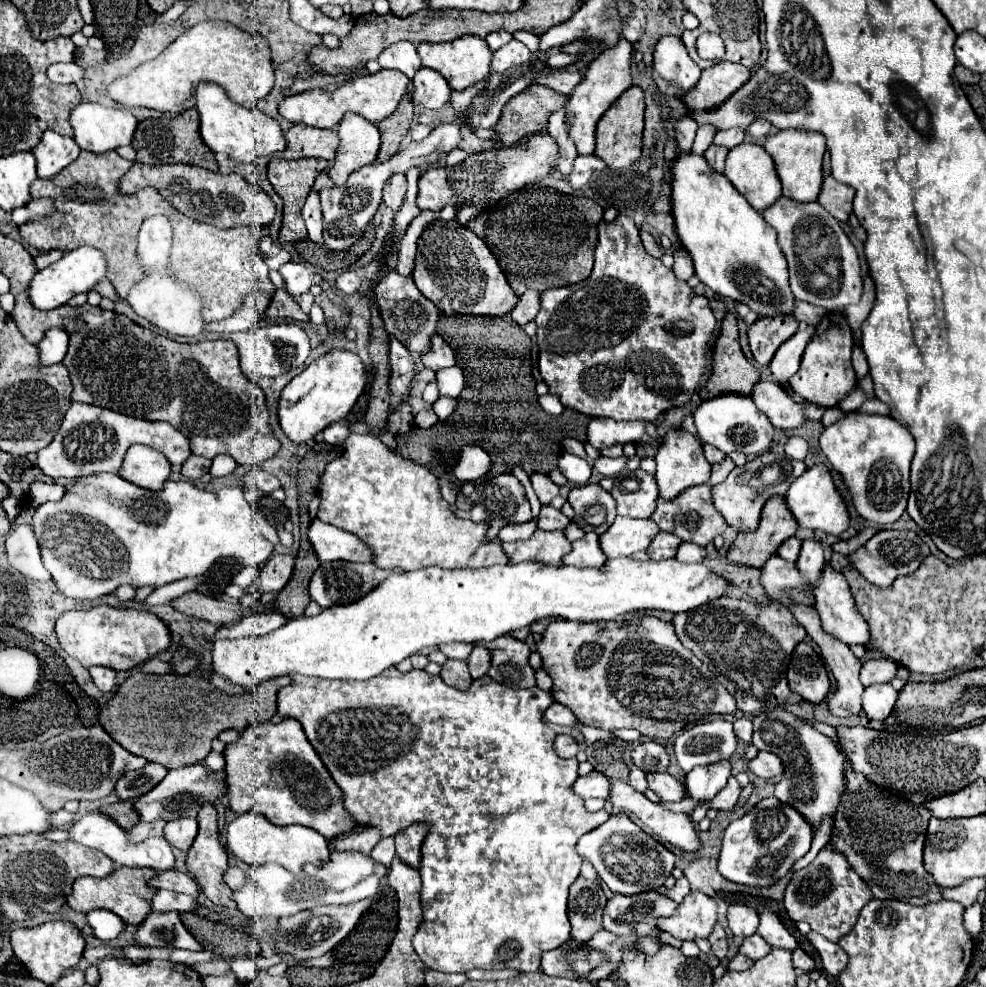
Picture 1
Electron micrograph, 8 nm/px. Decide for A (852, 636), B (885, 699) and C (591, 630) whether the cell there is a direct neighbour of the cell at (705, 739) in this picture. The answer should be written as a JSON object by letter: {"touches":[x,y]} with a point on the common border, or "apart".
{"A":"apart","B":"apart","C":{"touches":[710,717]}}

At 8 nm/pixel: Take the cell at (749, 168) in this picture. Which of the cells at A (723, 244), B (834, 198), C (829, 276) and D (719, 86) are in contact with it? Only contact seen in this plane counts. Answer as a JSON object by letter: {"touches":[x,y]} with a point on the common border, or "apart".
{"A":{"touches":[741,193]},"B":"apart","C":{"touches":[772,204]},"D":"apart"}

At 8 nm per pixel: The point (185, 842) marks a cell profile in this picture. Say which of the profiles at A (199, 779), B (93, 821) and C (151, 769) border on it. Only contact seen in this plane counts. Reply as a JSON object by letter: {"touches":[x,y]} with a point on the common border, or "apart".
{"A":{"touches":[180,817]},"B":{"touches":[168,842]},"C":"apart"}

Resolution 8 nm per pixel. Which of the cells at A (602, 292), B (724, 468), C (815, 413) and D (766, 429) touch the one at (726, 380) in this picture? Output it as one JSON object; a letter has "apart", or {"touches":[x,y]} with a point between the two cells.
{"A":{"touches":[702,382]},"B":"apart","C":{"touches":[754,386]},"D":{"touches":[726,392]}}

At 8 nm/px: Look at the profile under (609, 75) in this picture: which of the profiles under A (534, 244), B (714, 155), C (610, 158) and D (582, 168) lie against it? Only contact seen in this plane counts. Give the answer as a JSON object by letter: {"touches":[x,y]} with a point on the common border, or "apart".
{"A":"apart","B":"apart","C":{"touches":[602,115]},"D":{"touches":[585,154]}}

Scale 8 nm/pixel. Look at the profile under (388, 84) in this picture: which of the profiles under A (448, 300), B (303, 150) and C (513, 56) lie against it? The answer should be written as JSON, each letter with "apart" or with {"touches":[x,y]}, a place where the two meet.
{"A":"apart","B":{"touches":[314,127]},"C":"apart"}

